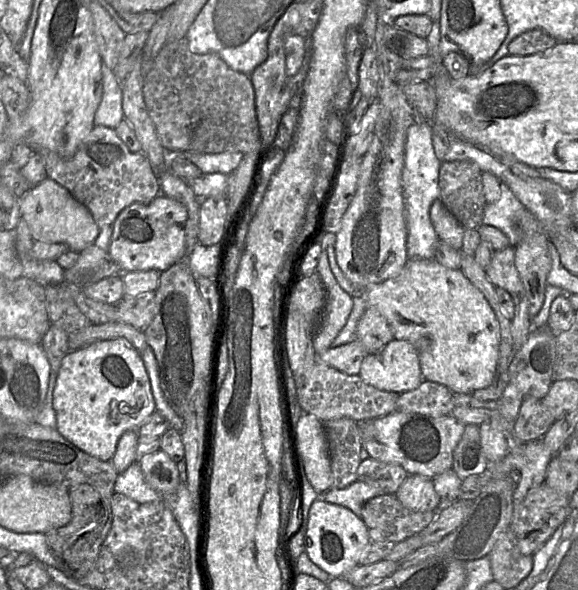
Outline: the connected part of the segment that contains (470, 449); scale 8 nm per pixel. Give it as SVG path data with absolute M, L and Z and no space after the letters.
M465 425L464 433L453 451L452 469L463 481L472 475L482 475L487 463L488 461L481 449L479 426Z

